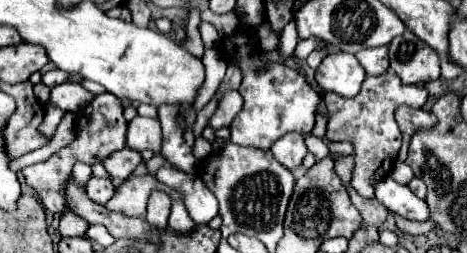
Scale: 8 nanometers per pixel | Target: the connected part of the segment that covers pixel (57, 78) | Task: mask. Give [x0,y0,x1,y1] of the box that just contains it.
[42,68,68,88]

